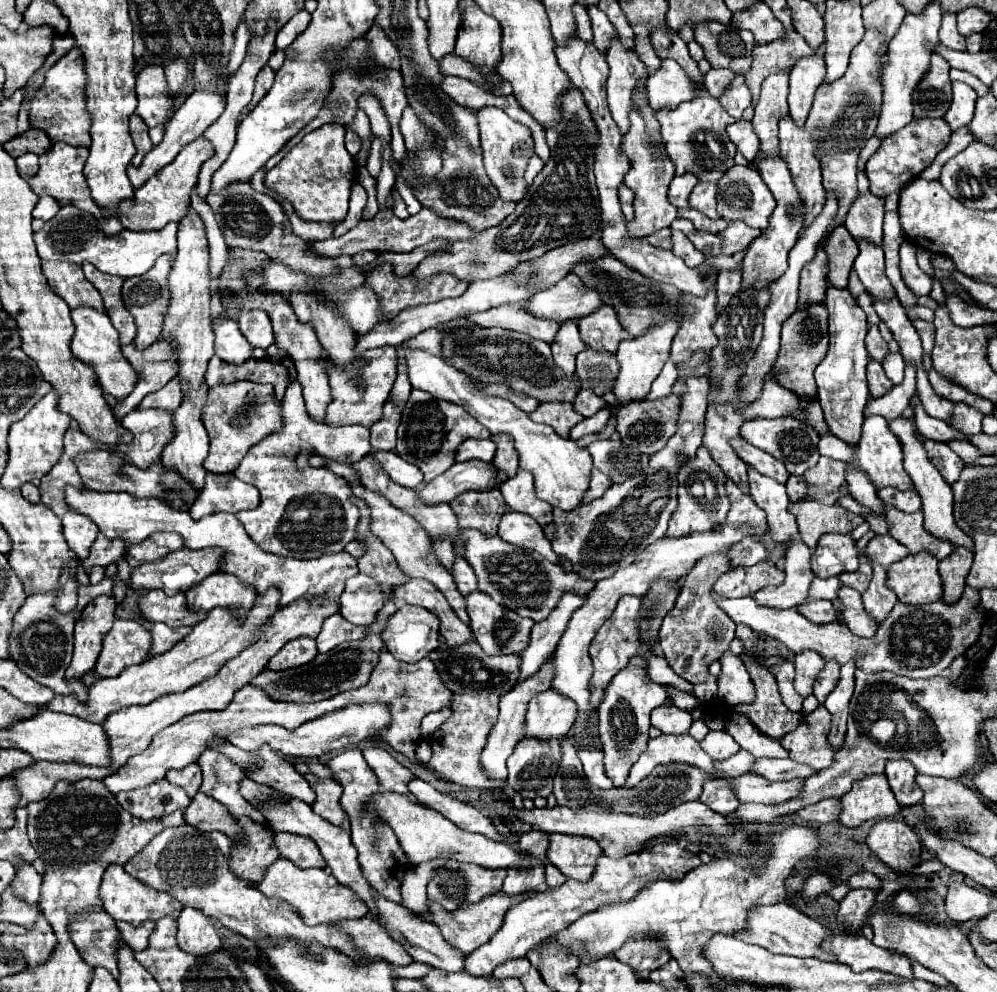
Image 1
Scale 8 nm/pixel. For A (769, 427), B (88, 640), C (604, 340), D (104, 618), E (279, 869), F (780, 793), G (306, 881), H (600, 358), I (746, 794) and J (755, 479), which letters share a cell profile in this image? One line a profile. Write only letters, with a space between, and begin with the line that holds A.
A
B D
C
E G
F I
H
J

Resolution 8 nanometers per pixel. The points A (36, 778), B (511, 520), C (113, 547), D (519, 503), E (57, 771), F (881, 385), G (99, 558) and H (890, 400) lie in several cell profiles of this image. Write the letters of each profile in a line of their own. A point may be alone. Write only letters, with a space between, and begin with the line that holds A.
A E
B
C G
D
F
H

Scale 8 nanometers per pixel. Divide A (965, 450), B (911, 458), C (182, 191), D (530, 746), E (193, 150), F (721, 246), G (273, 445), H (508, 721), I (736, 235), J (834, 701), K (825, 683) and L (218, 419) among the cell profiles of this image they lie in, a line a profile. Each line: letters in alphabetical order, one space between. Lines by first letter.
A
B
C E
D
F I
G
H
J
K
L

